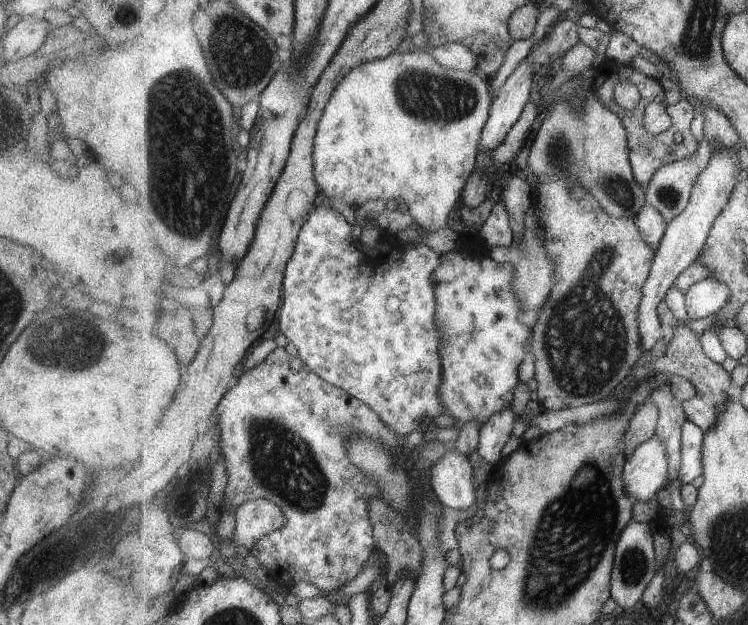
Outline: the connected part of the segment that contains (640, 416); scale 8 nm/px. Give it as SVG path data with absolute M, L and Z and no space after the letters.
M649 400L638 406L631 417L630 425L624 435L622 449L630 457L636 448L645 440L656 435L656 428L660 417L659 407Z

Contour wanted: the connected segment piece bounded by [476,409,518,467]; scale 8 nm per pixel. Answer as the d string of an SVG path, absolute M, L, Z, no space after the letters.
M513 410L498 412L487 424L479 428L479 446L477 454L487 463L496 466L502 462L501 452L513 436L513 424L517 421Z

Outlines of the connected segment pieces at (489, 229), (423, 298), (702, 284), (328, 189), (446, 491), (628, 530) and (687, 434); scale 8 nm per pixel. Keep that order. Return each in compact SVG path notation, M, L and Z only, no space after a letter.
M499 200L492 208L478 235L489 247L511 247L515 236L513 236L513 230L511 230L511 215L510 211L507 210L505 201Z
M321 206L316 208L315 212L308 217L306 224L303 225L302 232L298 236L294 256L291 257L286 270L283 285L283 302L280 306L278 325L281 333L289 342L294 344L297 348L297 355L311 371L333 386L342 388L352 397L359 398L360 401L375 410L394 433L405 436L413 432L413 430L420 431L419 428L421 428L425 418L435 418L435 416L445 413L440 394L444 373L442 356L439 350L439 345L442 342L442 331L438 329L435 320L438 312L438 300L432 278L432 275L440 265L442 256L437 254L435 250L431 250L427 245L421 244L418 247L413 247L412 244L405 244L395 238L392 239L384 233L381 233L372 249L365 248L358 238L349 244L351 230L353 230L353 226L345 220L345 216L333 208Z
M713 278L703 279L688 288L686 305L691 322L697 324L718 312L728 303L732 290L726 282Z
M417 48L417 50L415 51L394 52L393 54L390 54L388 57L385 57L384 59L367 61L366 63L357 66L357 68L354 68L350 73L347 72L347 76L339 83L338 88L335 89L334 96L330 98L330 101L328 102L328 105L324 110L323 116L319 121L318 133L316 134L314 140L314 165L316 168L315 178L317 179L318 182L318 188L323 195L327 196L328 198L339 198L339 200L343 200L343 202L349 204L353 209L358 208L359 206L361 206L361 204L365 204L367 200L389 200L389 199L394 199L397 201L403 200L409 206L409 214L412 216L414 222L418 223L422 227L421 232L427 233L427 232L435 232L436 230L441 230L447 227L447 222L449 222L447 218L449 218L451 210L454 211L453 206L455 206L455 204L457 204L457 200L459 200L459 198L462 197L462 192L466 188L468 178L474 173L474 170L476 169L478 162L478 152L480 151L479 148L481 142L480 138L482 137L484 126L486 125L487 120L489 120L490 110L492 109L493 105L494 99L491 94L489 81L480 72L468 73L465 71L447 68L446 66L443 66L434 57L434 54L432 52L422 52L421 48Z
M453 448L435 464L431 464L431 469L430 482L433 494L443 506L457 510L465 510L473 504L480 506L482 502L481 491L475 489L475 470L473 470L473 464L469 462L469 457Z
M633 520L623 529L619 537L614 558L611 592L612 597L618 602L619 606L625 609L639 606L642 589L647 588L649 582L655 576L657 555L656 546L654 545L654 534L651 534L653 527L652 523L639 523Z
M691 420L682 428L682 465L680 478L683 484L692 483L704 474L704 440L706 432Z

